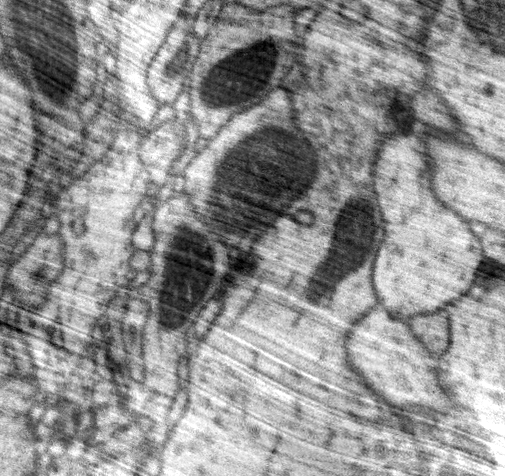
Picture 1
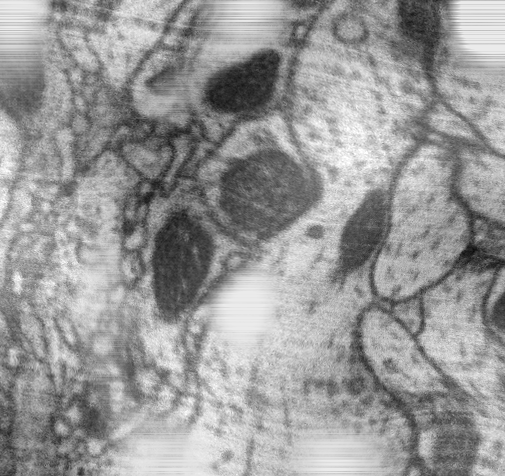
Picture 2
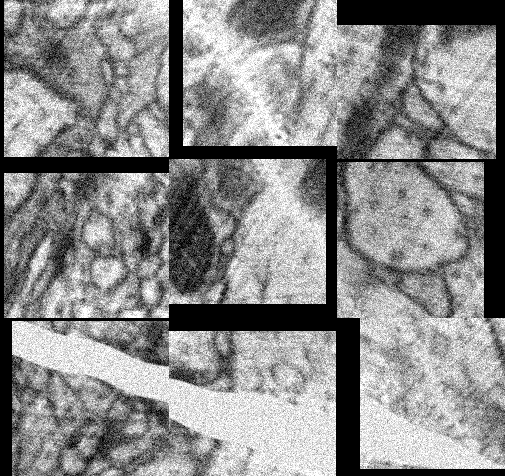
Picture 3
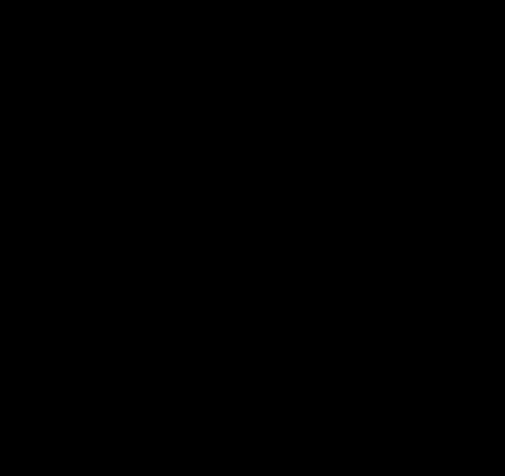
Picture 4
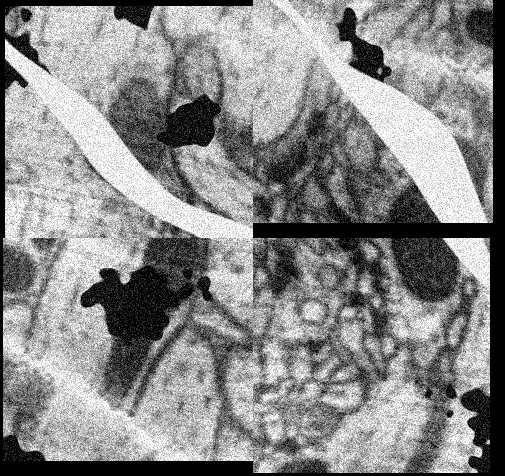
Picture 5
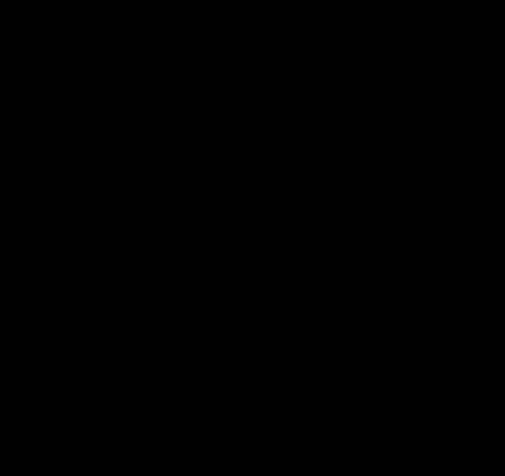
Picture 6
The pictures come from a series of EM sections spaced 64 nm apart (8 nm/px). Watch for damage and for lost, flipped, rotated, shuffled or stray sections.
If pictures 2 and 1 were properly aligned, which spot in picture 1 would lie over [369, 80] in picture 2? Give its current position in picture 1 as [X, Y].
[367, 60]

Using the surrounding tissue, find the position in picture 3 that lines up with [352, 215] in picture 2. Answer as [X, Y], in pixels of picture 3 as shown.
[308, 164]

